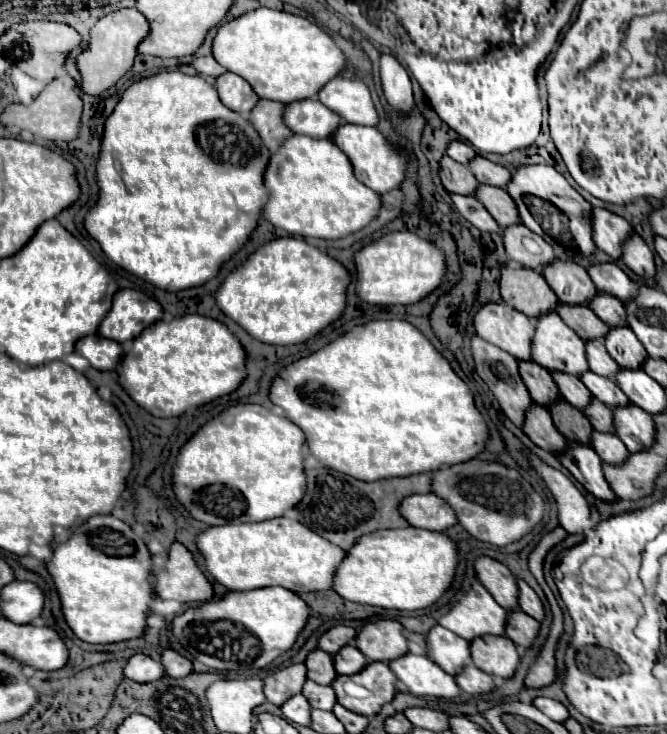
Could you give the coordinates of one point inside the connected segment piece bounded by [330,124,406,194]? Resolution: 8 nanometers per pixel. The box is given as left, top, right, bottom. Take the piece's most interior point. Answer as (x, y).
(377, 164)

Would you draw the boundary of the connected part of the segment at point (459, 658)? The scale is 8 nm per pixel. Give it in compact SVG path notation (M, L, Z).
M438 624L432 626L430 632L426 634L426 646L428 658L448 674L456 674L464 664L470 662L468 640L456 636L454 632Z

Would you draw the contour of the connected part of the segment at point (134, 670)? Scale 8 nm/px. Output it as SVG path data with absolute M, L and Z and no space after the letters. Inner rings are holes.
M136 652L124 662L124 676L134 682L152 682L164 676L164 668L154 658Z

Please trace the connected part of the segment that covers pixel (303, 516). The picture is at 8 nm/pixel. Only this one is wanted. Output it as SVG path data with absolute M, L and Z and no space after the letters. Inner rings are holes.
M314 468L306 472L306 494L298 506L294 506L288 516L304 522L310 530L316 530L328 542L348 550L356 538L382 530L382 528L404 528L406 520L398 514L398 504L404 496L410 494L428 494L430 492L430 476L414 474L408 478L384 478L376 482L362 482L348 474Z

